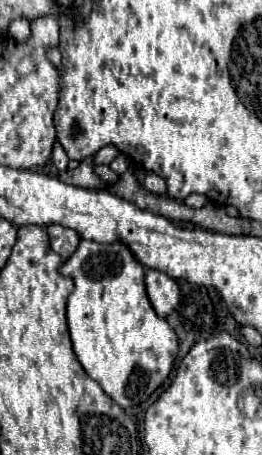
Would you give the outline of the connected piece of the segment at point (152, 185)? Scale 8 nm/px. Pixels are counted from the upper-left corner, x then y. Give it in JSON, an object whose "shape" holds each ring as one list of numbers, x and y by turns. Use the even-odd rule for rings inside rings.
{"shape":[[146,173,144,187,148,187,148,191,152,191,154,195,166,195,166,183,156,173]]}

